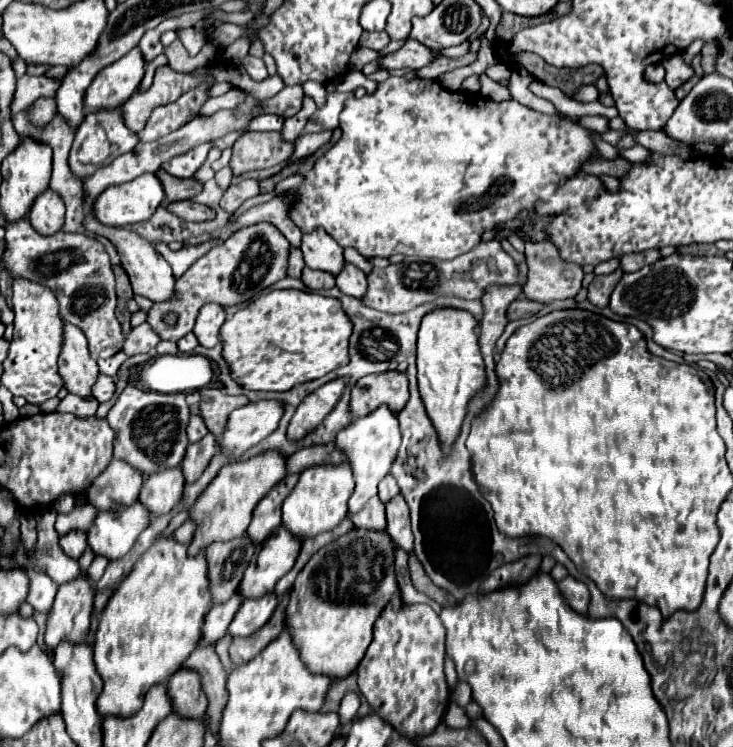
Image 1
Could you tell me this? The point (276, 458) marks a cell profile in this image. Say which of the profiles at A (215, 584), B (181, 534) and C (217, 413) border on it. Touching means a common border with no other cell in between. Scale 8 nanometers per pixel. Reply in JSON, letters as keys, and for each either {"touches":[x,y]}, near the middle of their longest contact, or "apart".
{"A":{"touches":[223,541]},"B":{"touches":[194,529]},"C":"apart"}

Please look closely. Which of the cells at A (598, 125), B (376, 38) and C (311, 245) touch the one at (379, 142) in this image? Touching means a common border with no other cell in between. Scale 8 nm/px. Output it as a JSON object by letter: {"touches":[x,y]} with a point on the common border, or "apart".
{"A":{"touches":[581,124]},"B":"apart","C":{"touches":[327,233]}}

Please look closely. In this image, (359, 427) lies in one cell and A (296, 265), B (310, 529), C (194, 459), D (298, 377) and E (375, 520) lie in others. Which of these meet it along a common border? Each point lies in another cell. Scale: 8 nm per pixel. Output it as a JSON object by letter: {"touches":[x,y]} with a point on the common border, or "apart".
{"A":"apart","B":{"touches":[353,488]},"C":"apart","D":"apart","E":{"touches":[362,507]}}

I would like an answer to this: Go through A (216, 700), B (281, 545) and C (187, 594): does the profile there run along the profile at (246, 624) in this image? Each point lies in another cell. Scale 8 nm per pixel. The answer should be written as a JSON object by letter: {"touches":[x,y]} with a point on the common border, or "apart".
{"A":"apart","B":{"touches":[258,597]},"C":"apart"}

